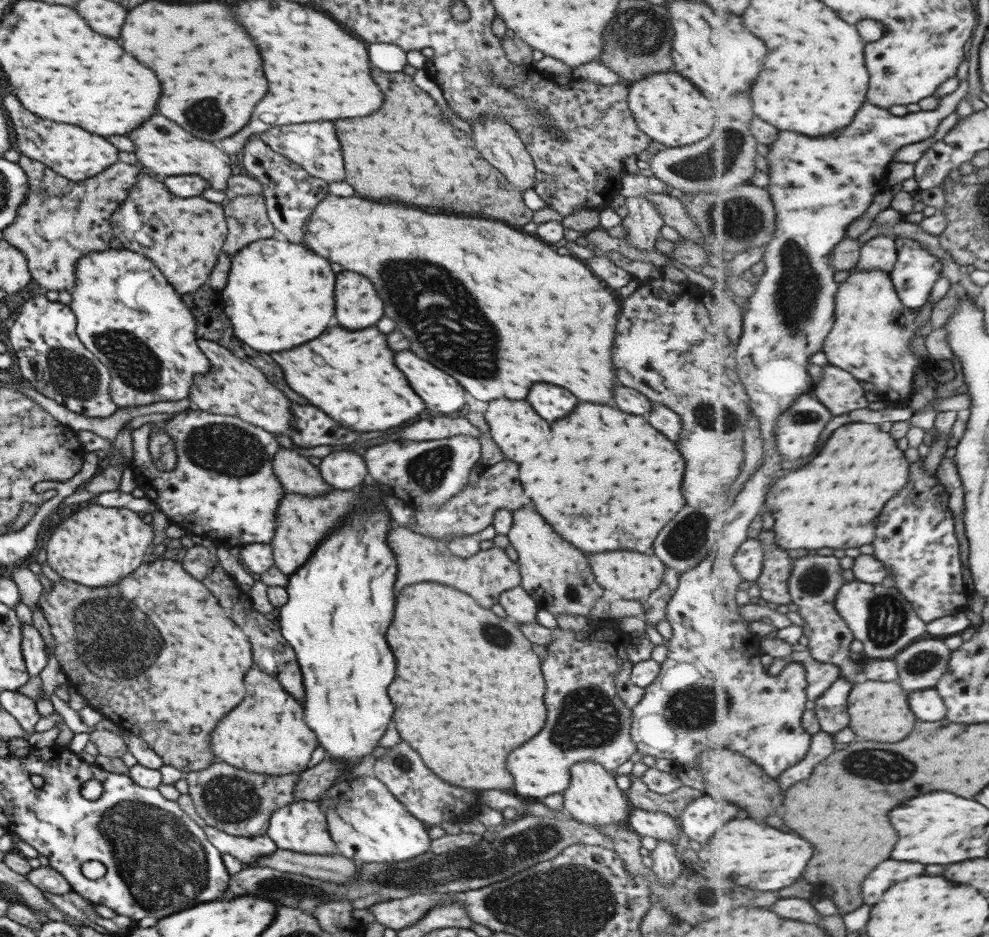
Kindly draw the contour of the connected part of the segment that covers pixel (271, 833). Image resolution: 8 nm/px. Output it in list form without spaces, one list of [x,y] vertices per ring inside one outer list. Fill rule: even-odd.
[[[295,801],[272,813],[267,835],[276,843],[278,849],[295,853],[330,855],[337,846],[329,833],[327,818],[317,801]]]

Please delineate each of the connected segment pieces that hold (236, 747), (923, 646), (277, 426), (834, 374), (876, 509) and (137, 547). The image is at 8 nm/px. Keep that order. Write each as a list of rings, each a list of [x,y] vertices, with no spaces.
[[[256,668],[246,674],[244,684],[248,688],[246,698],[232,712],[228,712],[212,732],[211,749],[216,759],[260,774],[280,776],[304,772],[312,758],[312,752],[320,744],[316,733],[305,723],[303,703],[284,690],[275,676],[268,676]]]
[[[935,637],[922,638],[894,658],[908,692],[934,689],[948,672],[954,650]]]
[[[200,338],[198,346],[210,360],[210,372],[196,376],[192,384],[189,399],[197,410],[235,416],[273,435],[287,434],[287,430],[292,426],[292,412],[290,412],[292,402],[278,388],[274,388],[258,368],[240,360],[238,356],[234,356],[230,350],[226,350],[216,342]]]
[[[834,365],[824,370],[823,379],[816,384],[814,392],[828,408],[832,408],[832,412],[836,412],[836,416],[870,406],[866,388],[851,372]]]
[[[856,422],[842,426],[830,438],[822,454],[808,464],[806,468],[794,470],[792,474],[784,476],[776,488],[769,492],[768,510],[778,518],[776,526],[778,545],[788,550],[800,548],[860,548],[872,544],[876,540],[876,520],[882,516],[886,504],[911,481],[910,460],[906,452],[898,446],[898,440],[892,434],[882,432],[880,424],[866,424]]]
[[[86,506],[52,530],[46,542],[46,562],[62,579],[90,588],[104,588],[118,584],[120,578],[146,562],[154,536],[152,524],[145,524],[138,512],[129,508]]]

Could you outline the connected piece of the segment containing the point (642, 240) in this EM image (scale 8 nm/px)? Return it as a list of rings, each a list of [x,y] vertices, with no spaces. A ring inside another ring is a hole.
[[[638,196],[627,197],[625,206],[627,212],[623,215],[621,225],[627,232],[625,238],[627,238],[629,244],[635,246],[638,250],[657,250],[656,238],[658,238],[658,232],[660,232],[660,228],[664,226],[665,222],[654,204],[646,200],[644,196]]]

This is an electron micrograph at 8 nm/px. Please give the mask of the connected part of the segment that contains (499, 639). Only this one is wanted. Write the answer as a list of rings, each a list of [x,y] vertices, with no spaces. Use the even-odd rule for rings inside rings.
[[[422,582],[419,584],[412,584],[408,588],[404,588],[400,592],[400,598],[396,598],[396,614],[394,614],[394,622],[388,628],[386,640],[390,644],[390,648],[394,650],[396,662],[398,662],[398,672],[396,678],[392,680],[390,688],[388,688],[388,696],[394,704],[394,722],[396,728],[400,732],[400,738],[406,740],[408,744],[412,744],[412,748],[418,750],[418,754],[422,756],[422,760],[426,762],[428,768],[432,768],[432,772],[436,772],[440,778],[444,778],[444,782],[448,784],[456,784],[462,788],[473,791],[487,791],[487,790],[506,790],[512,788],[514,780],[510,776],[510,772],[502,770],[506,768],[506,752],[512,752],[514,748],[522,746],[524,742],[528,742],[532,736],[536,736],[544,722],[546,722],[546,706],[542,702],[544,696],[544,688],[546,688],[545,680],[542,674],[540,658],[534,653],[532,643],[528,640],[524,633],[520,630],[520,624],[516,623],[510,618],[497,616],[490,609],[480,606],[472,596],[445,586],[444,584]]]

